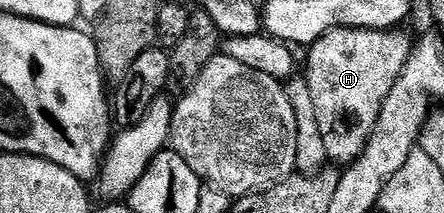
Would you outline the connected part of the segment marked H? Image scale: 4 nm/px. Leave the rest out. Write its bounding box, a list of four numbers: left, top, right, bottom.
[306,27,414,164]

